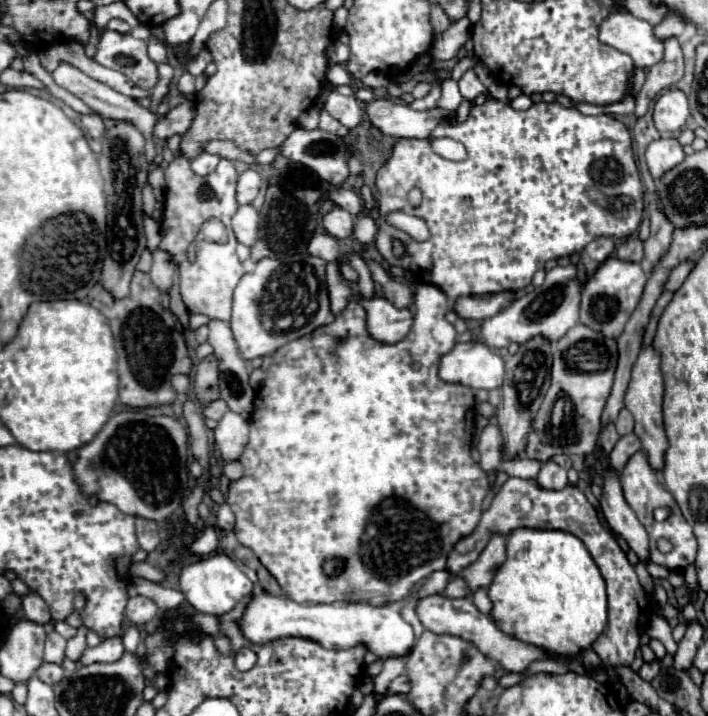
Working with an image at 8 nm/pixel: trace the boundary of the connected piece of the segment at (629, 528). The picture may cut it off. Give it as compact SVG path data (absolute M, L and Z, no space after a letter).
M608 468L606 476L604 476L600 506L602 506L602 512L604 512L610 528L628 542L628 546L634 550L638 560L640 562L650 560L648 534L646 534L644 526L638 522L632 508L626 504L622 486L620 486L620 478L612 468Z

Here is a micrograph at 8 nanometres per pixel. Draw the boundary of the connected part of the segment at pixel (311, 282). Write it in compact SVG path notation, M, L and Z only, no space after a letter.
M304 252L286 260L262 258L254 272L240 278L234 290L230 328L240 354L246 360L272 354L280 346L332 322L334 316L330 312L324 274L326 262Z

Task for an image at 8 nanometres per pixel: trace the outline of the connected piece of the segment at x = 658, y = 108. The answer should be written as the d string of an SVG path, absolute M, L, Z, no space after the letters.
M672 88L656 100L652 120L660 132L676 132L684 128L688 114L690 108L688 108L686 94L678 88Z

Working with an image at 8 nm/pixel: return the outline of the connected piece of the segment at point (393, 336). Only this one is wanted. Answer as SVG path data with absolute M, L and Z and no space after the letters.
M386 298L362 300L362 306L368 314L368 334L384 344L400 342L412 328L414 314L412 310L396 308Z

